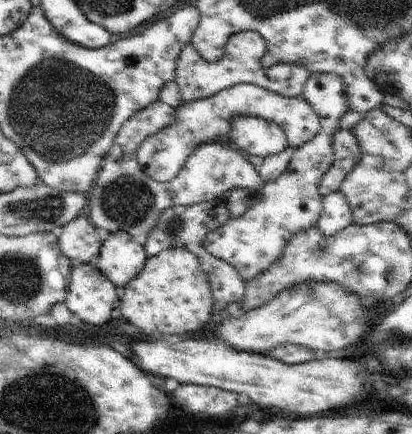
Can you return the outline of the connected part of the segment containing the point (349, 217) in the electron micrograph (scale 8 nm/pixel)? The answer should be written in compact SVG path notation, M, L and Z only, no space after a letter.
M341 190L322 197L321 216L317 225L323 236L333 236L345 230L351 223L353 223L353 210Z

